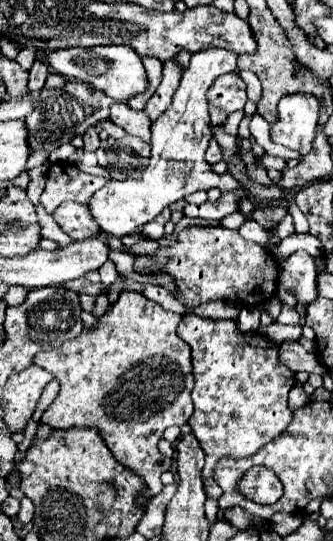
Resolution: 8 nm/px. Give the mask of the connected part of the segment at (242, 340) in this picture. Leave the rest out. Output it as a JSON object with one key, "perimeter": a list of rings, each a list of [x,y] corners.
{"perimeter":[[[186,315],[178,335],[192,347],[194,365],[194,413],[188,421],[192,433],[206,453],[202,471],[206,495],[220,497],[222,489],[214,479],[214,467],[222,457],[244,459],[282,435],[292,421],[288,393],[294,387],[294,373],[278,361],[278,347],[260,333],[240,333],[236,321],[210,321]]]}

